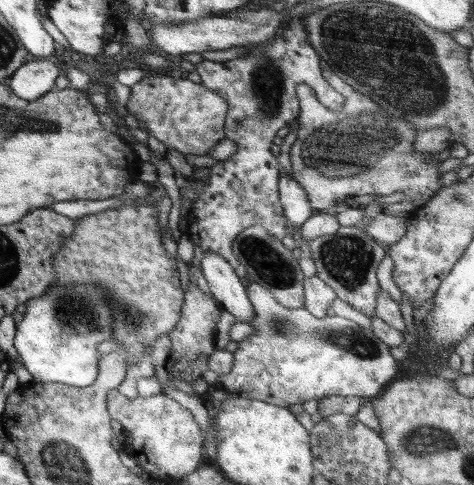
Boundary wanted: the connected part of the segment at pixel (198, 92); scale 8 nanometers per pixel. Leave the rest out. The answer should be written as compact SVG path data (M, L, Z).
M152 76L140 80L131 89L130 98L126 102L128 112L138 118L140 122L143 120L142 124L146 126L149 136L158 138L166 148L178 150L184 156L186 154L204 155L225 138L224 123L229 107L228 103L219 94L206 89L203 85L186 78L174 80L171 76Z

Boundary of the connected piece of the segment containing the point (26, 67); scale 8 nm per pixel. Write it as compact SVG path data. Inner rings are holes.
M36 57L15 70L8 86L20 98L36 100L55 88L55 81L61 73L50 57Z

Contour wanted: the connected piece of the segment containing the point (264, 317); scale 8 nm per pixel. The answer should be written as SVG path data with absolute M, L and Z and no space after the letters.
M252 282L246 283L246 285L248 298L252 303L253 309L255 310L255 317L249 322L250 326L254 327L254 334L245 337L240 342L237 342L238 347L233 353L232 368L226 374L219 375L218 381L215 382L211 387L211 395L202 398L203 403L208 410L211 426L214 426L214 420L216 415L219 413L221 403L225 400L228 400L229 398L247 398L248 400L260 400L262 402L267 402L268 404L281 406L282 408L287 409L293 404L304 404L306 400L312 400L313 398L320 399L324 396L369 396L374 398L382 391L384 391L384 388L386 388L392 382L394 376L396 376L396 372L398 372L398 364L396 363L396 359L394 359L390 353L390 347L384 341L380 340L374 334L374 331L370 328L362 328L362 326L354 323L354 321L340 317L338 315L315 317L304 307L287 309L285 306L282 306L282 304L280 304L276 298L274 298L274 295L272 292L270 292L270 290L268 290L268 288L264 288L264 286L260 286L260 284Z

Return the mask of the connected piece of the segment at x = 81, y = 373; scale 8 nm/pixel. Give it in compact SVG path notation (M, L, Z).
M86 286L70 288L49 287L44 294L25 302L27 311L17 324L14 348L22 364L33 376L33 382L57 383L75 387L89 387L99 374L96 344L112 340L110 320L102 290Z

